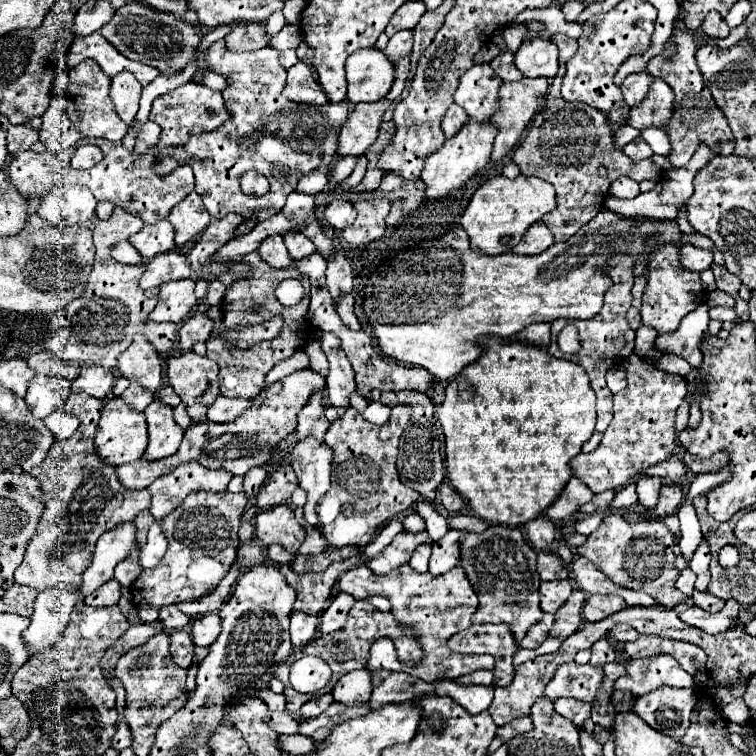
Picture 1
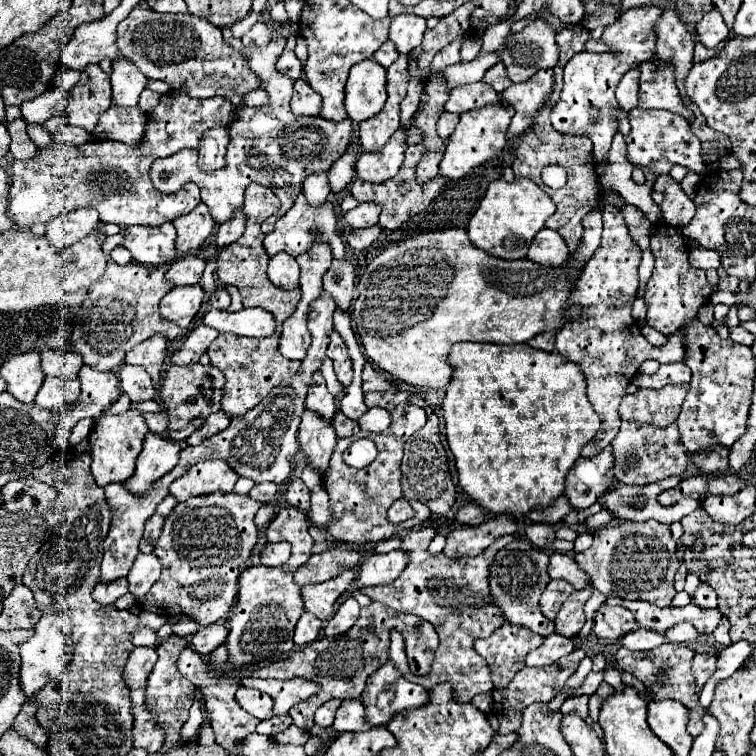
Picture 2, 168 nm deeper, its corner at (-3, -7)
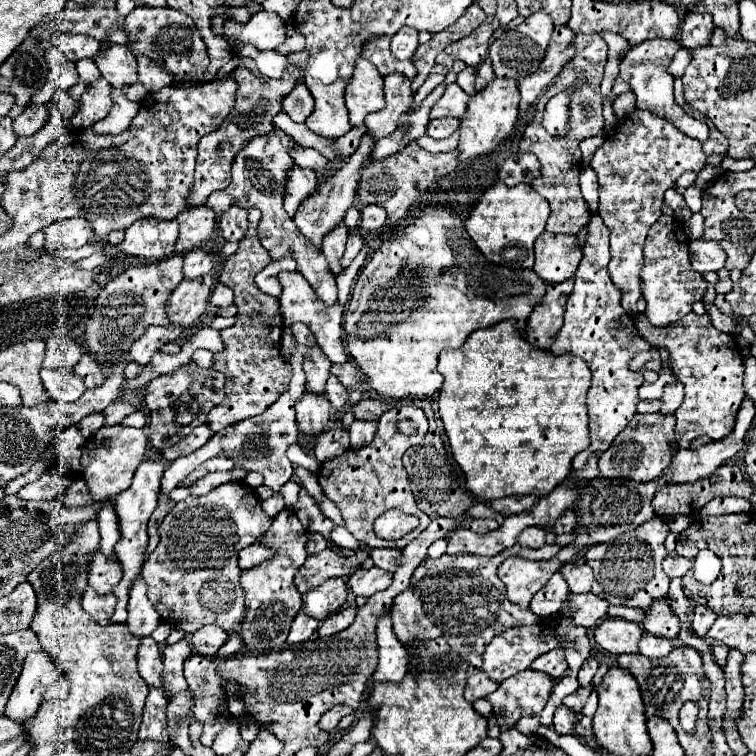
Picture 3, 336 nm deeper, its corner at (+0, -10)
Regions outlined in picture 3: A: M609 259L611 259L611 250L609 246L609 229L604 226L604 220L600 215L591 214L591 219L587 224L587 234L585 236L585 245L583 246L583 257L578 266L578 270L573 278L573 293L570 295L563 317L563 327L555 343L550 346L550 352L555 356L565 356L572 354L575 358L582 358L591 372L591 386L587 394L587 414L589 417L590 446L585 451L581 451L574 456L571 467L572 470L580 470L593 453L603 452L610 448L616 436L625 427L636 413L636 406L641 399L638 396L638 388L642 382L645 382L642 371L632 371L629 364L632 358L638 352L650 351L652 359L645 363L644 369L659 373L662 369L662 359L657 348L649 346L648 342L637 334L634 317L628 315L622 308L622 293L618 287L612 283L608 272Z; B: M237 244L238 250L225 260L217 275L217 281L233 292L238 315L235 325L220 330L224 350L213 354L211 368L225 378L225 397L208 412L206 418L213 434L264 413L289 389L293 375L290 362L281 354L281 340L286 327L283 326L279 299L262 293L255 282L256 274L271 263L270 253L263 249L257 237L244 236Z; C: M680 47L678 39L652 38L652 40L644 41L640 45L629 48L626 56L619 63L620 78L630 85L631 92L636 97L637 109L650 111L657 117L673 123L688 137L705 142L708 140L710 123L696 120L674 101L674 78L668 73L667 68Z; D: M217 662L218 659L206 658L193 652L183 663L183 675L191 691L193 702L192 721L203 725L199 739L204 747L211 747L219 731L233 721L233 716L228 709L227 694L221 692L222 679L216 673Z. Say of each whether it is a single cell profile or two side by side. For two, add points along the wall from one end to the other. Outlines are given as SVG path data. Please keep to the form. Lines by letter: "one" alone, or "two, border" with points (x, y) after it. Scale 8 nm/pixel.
A: one
B: one
C: one
D: one

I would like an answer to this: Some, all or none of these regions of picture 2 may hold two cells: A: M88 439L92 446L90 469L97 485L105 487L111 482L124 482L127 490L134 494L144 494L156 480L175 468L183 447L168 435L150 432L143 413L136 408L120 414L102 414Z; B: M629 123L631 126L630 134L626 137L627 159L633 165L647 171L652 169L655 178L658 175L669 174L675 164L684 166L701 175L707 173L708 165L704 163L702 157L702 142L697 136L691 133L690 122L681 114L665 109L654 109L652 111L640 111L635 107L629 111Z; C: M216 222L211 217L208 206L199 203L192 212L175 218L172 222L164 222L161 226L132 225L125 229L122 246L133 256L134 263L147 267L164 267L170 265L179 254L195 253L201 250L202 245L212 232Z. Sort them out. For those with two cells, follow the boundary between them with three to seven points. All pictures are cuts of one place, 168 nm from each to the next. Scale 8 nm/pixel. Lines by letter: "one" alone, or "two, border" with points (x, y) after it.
A: two, border (149, 431), (143, 437), (141, 450), (136, 457), (134, 471), (124, 483)
B: one
C: two, border (172, 222), (176, 232), (175, 249), (179, 253)

